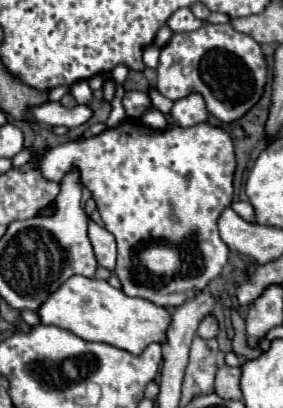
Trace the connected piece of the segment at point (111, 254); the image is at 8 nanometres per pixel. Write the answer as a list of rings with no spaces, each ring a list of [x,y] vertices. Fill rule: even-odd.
[[[90,219],[88,221],[88,237],[92,241],[98,263],[102,267],[114,271],[114,265],[116,265],[116,241],[114,241],[114,235],[108,233],[102,225],[98,225],[98,223],[94,223]]]

